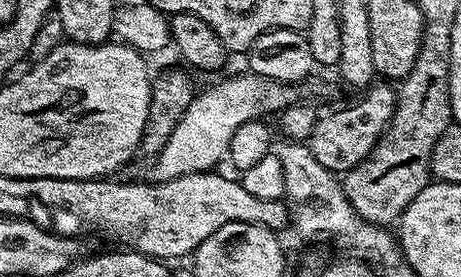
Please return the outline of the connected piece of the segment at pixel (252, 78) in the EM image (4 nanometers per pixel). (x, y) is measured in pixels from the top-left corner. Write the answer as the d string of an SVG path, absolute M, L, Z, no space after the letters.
M244 74L233 76L206 92L198 91L194 95L191 106L179 118L179 126L175 126L175 134L167 138L167 146L158 156L152 157L148 179L153 182L173 180L177 176L186 176L192 172L208 172L218 167L220 160L229 155L231 137L235 130L243 126L243 122L256 120L261 112L279 114L284 108L294 103L294 85L280 84L262 76Z

